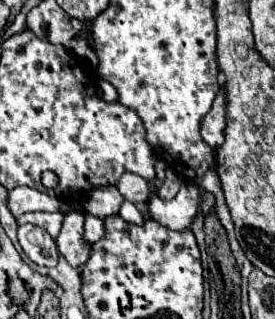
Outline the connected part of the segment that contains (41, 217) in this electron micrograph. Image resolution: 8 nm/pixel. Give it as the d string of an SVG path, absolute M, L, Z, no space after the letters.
M27 212L27 214L23 214L23 216L19 216L17 218L17 222L19 224L25 224L25 222L31 222L31 224L35 224L35 226L39 226L39 228L43 228L53 240L57 238L57 234L59 234L59 230L61 230L61 222L63 222L63 214L61 212Z

